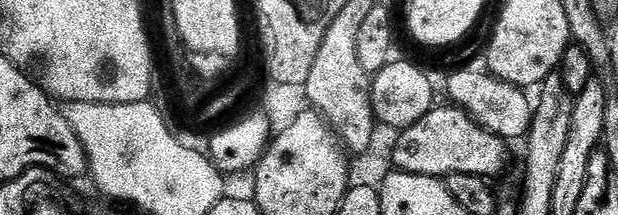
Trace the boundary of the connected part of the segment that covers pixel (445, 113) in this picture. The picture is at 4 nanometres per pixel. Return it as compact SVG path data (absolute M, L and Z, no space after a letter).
M445 105L430 108L418 122L400 132L393 154L393 169L437 178L450 174L474 174L485 178L502 175L508 164L509 145L505 140L480 127L458 106Z

